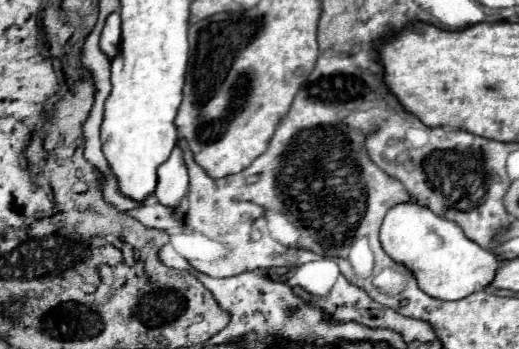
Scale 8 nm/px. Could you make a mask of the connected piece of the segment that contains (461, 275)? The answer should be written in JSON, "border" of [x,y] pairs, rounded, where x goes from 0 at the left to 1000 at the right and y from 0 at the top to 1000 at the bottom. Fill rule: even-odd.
{"border":[[[798,579],[767,585],[744,613],[732,653],[732,693],[759,751],[802,791],[809,831],[848,860],[886,860],[940,825],[963,768],[963,739],[902,688],[882,642],[855,630]]]}

